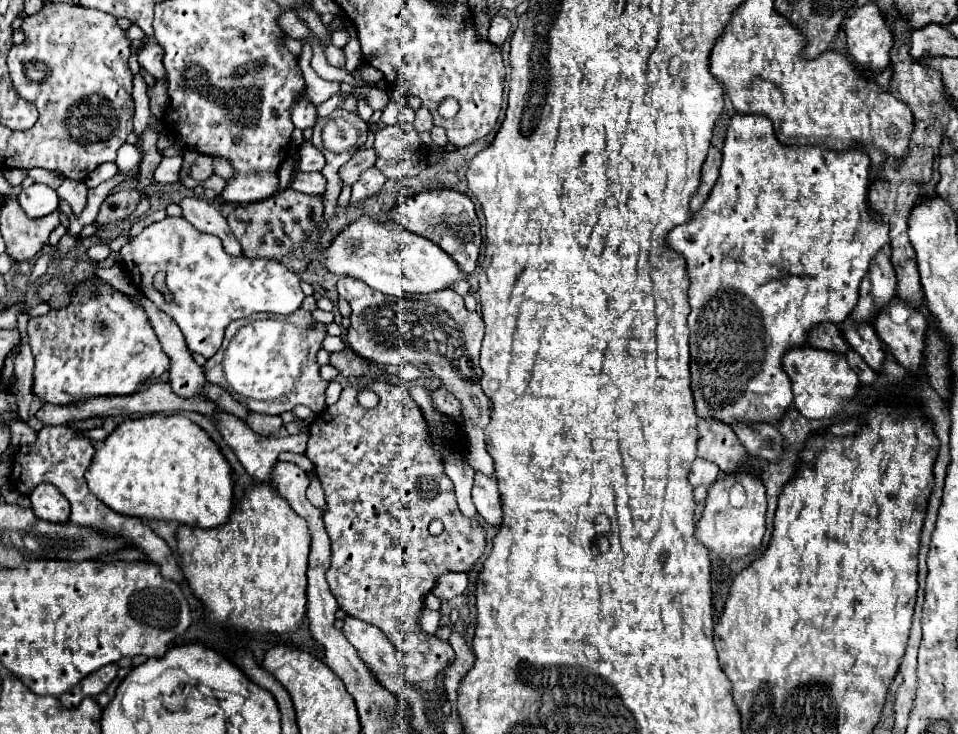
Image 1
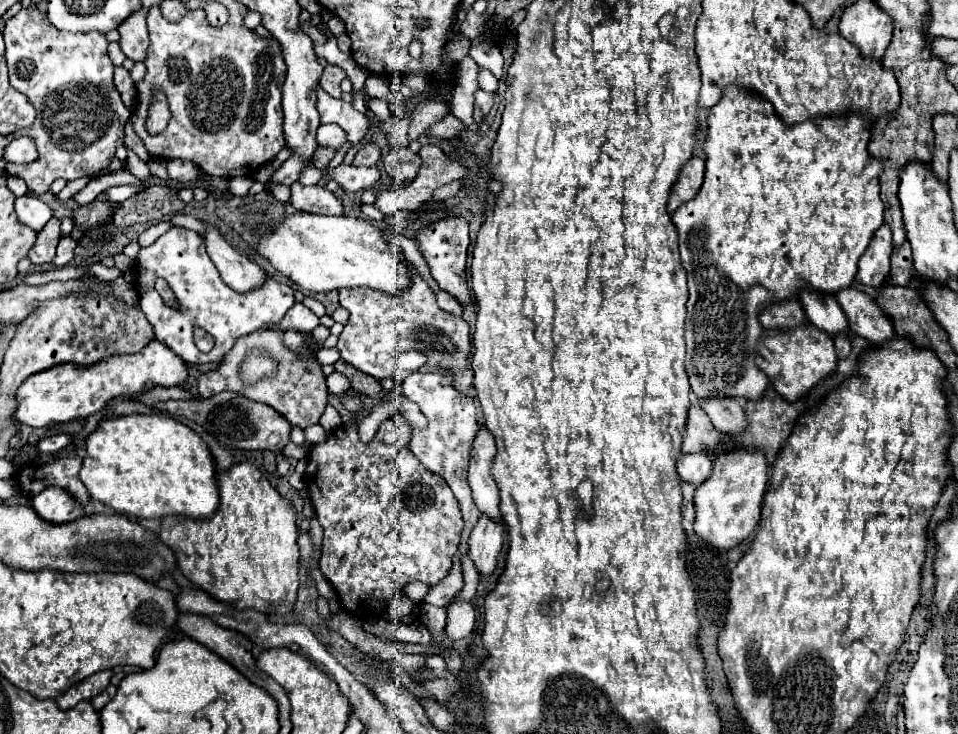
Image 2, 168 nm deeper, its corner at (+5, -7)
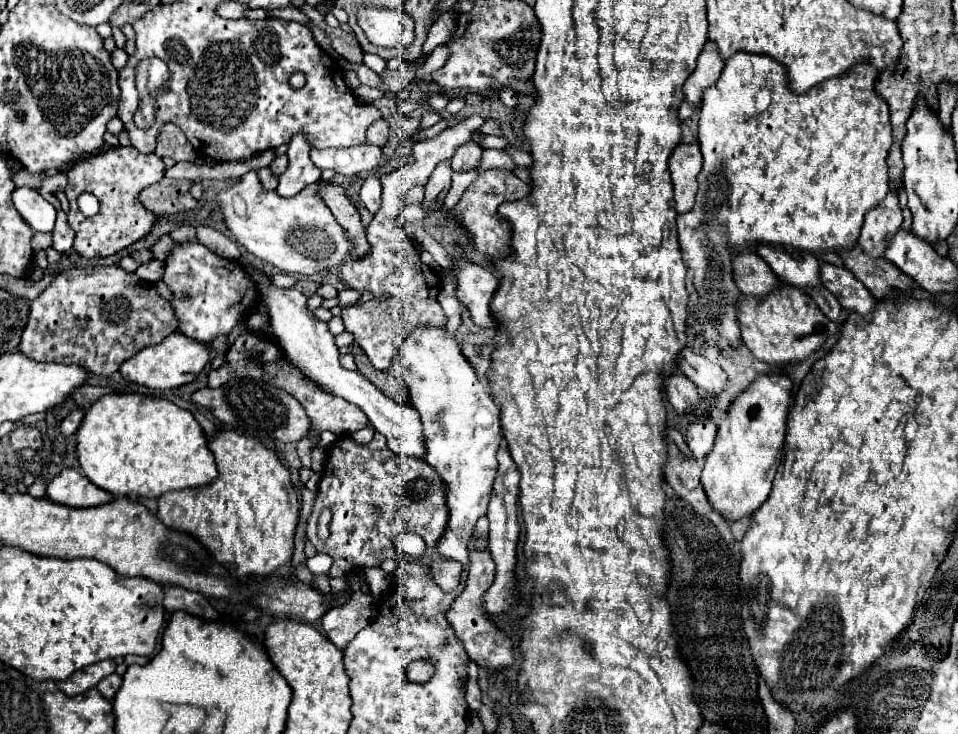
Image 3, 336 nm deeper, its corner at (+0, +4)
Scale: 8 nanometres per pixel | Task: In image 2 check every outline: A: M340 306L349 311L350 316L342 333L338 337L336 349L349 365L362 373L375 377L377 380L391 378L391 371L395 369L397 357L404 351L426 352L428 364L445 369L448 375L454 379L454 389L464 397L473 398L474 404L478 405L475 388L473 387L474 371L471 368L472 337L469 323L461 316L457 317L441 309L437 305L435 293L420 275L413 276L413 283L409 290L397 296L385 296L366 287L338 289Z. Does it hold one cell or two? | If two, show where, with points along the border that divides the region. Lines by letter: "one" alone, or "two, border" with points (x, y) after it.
A: one

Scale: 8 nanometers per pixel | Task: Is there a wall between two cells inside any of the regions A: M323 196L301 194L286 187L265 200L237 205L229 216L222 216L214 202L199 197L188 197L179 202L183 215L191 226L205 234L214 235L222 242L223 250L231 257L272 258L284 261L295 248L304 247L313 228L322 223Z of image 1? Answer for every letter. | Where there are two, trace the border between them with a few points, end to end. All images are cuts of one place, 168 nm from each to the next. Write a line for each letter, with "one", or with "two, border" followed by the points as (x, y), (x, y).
A: two, border (227, 217), (228, 227), (240, 242), (243, 254)

